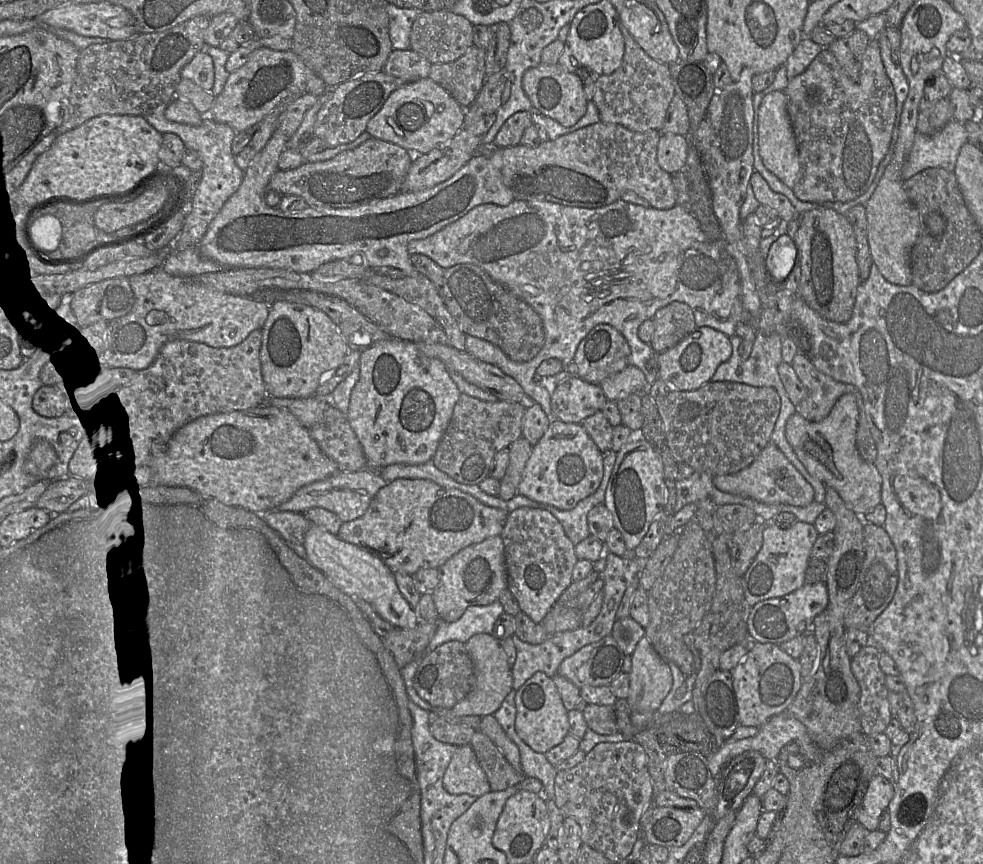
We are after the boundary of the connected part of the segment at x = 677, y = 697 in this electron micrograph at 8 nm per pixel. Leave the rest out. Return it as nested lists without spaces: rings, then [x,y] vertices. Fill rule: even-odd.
[[[673,662],[667,663],[672,674],[673,684],[671,690],[657,709],[658,714],[668,714],[677,711],[692,698],[692,690],[696,675],[684,674]]]

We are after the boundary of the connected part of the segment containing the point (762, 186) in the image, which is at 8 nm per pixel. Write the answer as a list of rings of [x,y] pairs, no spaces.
[[[754,171],[749,185],[760,204],[774,209],[782,220],[799,220],[800,214],[791,202],[784,195],[773,191],[758,172]]]

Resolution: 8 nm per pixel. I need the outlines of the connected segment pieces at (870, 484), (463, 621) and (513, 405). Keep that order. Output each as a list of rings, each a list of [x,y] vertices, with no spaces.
[[[846,393],[819,422],[809,421],[798,413],[790,416],[786,422],[785,436],[809,474],[826,487],[835,489],[850,509],[864,517],[881,504],[882,477],[876,466],[864,461],[857,450],[858,417],[856,396]]]
[[[497,600],[486,606],[468,607],[454,622],[438,621],[428,650],[434,650],[439,645],[454,640],[466,643],[473,635],[479,633],[491,635],[493,626],[502,613],[504,613],[503,606]]]
[[[461,393],[432,458],[434,465],[459,483],[479,485],[489,476],[495,455],[523,436],[523,417],[526,409],[527,403],[501,400],[487,402]]]

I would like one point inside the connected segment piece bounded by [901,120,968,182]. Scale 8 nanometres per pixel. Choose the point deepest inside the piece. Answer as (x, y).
(941, 149)

